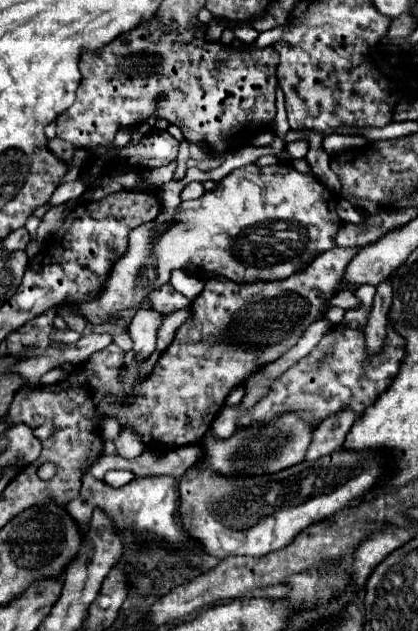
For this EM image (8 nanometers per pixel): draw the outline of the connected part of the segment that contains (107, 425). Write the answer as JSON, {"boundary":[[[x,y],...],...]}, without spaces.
{"boundary":[[[107,418],[101,422],[102,437],[107,440],[114,440],[121,430],[121,426],[115,419]]]}

